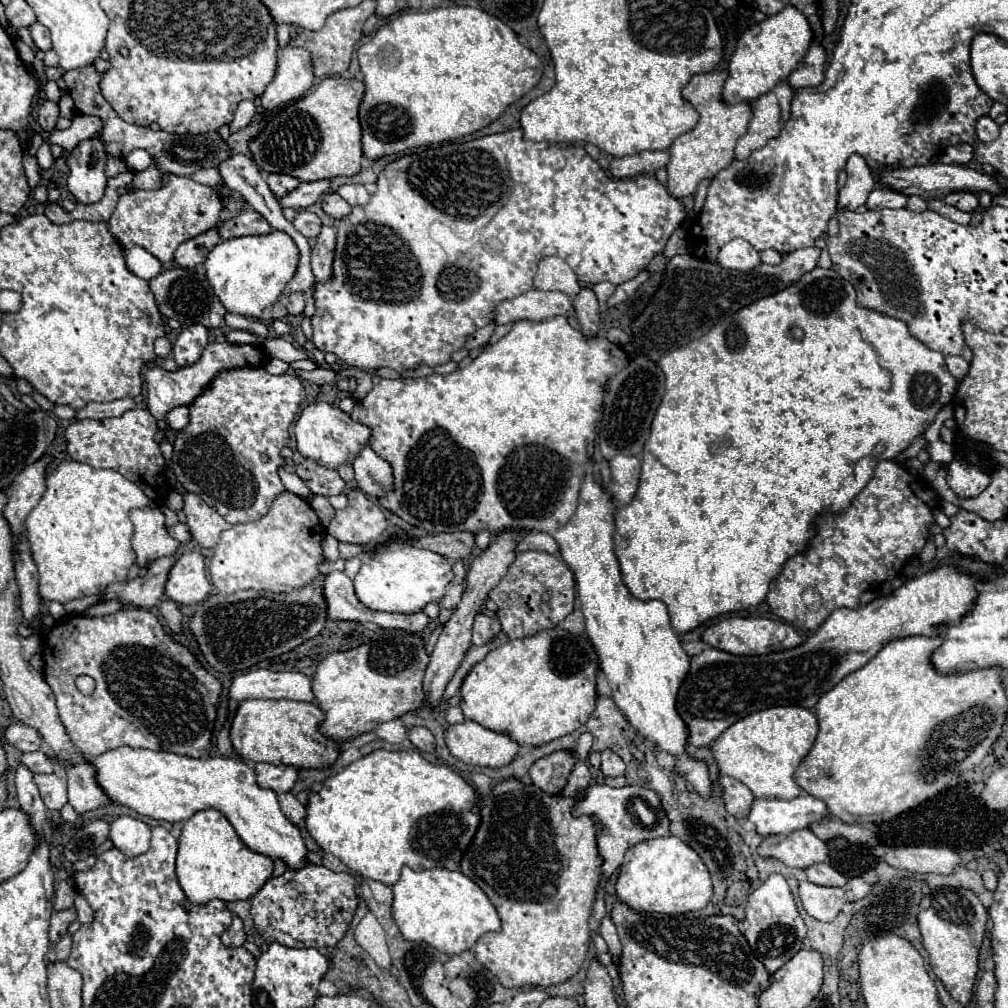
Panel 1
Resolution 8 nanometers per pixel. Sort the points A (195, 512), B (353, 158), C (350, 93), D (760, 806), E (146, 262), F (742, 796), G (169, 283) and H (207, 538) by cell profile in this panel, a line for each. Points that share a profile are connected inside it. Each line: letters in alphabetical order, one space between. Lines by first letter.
A H
B C
D
E
F
G

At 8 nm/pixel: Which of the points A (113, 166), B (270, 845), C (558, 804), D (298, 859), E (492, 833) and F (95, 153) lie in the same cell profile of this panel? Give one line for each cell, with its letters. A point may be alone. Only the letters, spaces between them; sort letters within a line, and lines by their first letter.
A
B D
C E
F

